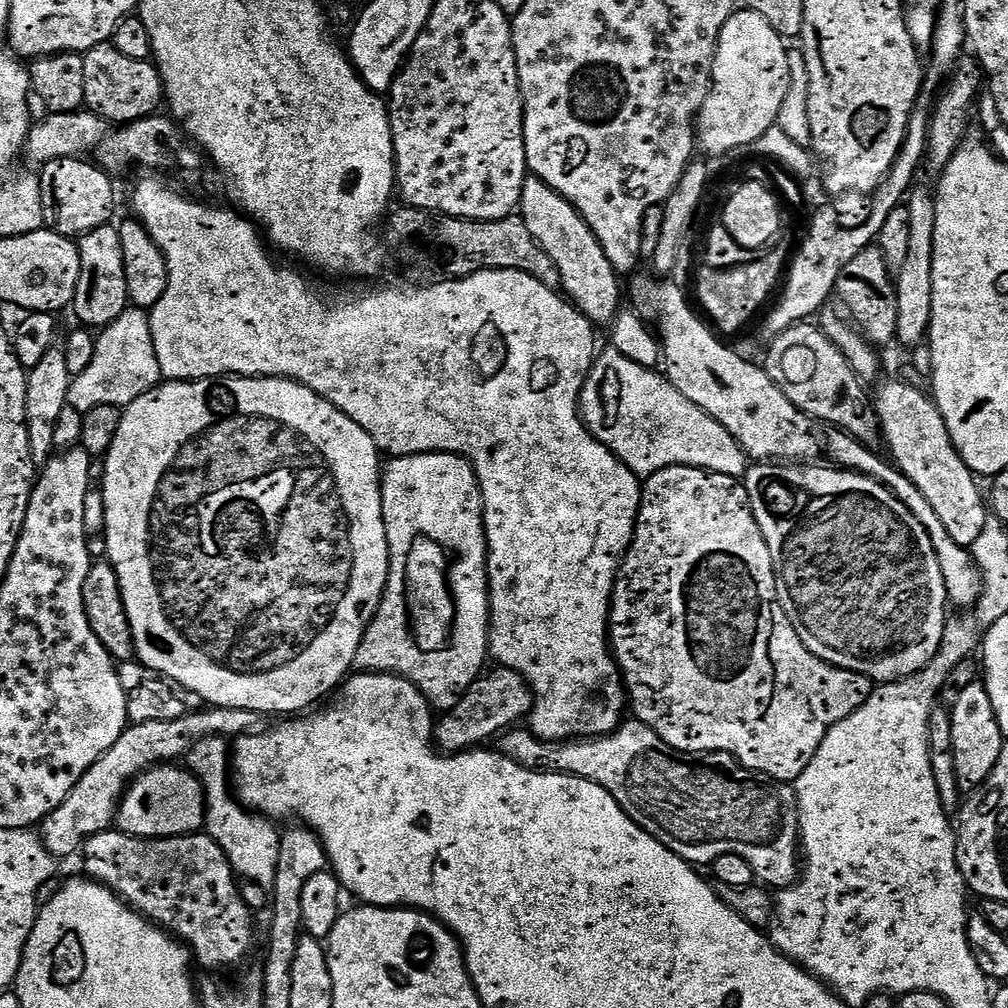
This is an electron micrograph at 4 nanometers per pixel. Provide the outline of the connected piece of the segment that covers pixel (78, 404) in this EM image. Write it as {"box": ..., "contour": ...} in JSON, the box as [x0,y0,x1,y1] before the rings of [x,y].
{"box":[68,307,161,414],"contour":[[[129,307],[95,339],[96,354],[93,362],[84,374],[73,379],[70,386],[68,402],[73,409],[83,414],[102,406],[125,409],[161,383],[158,354],[154,350],[152,337],[152,318],[145,309]]]}

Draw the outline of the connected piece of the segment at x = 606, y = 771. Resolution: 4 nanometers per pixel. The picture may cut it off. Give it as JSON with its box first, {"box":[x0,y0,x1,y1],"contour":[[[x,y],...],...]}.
{"box":[498,722,802,890],"contour":[[[639,722],[631,723],[632,724],[625,723],[623,727],[612,732],[609,736],[581,738],[575,742],[549,742],[536,739],[531,731],[528,730],[524,730],[524,732],[516,732],[520,730],[509,730],[499,737],[498,748],[504,755],[510,757],[514,762],[518,762],[524,768],[530,768],[537,772],[561,772],[567,776],[586,778],[590,782],[602,786],[615,798],[618,802],[618,806],[622,806],[622,810],[626,810],[626,814],[639,828],[646,830],[646,834],[658,838],[658,842],[662,842],[662,846],[666,846],[666,850],[678,854],[683,860],[688,861],[688,863],[693,866],[701,866],[700,864],[704,864],[704,866],[711,865],[713,860],[722,858],[722,854],[738,854],[738,858],[746,858],[746,862],[750,862],[752,875],[761,885],[767,886],[772,890],[791,888],[802,872],[800,811],[796,805],[795,787],[788,782],[769,780],[768,777],[762,775],[761,772],[751,772],[749,768],[739,764],[736,757],[726,754],[725,752],[705,752],[703,754],[679,752],[670,747],[666,742],[662,742],[662,738],[658,738],[658,734],[654,730],[650,730]]]}

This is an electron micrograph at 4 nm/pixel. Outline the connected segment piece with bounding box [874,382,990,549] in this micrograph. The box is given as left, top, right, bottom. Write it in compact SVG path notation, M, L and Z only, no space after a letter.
M903 382L895 383L889 388L882 389L880 397L876 396L874 400L883 439L886 442L888 439L888 448L892 451L891 459L896 467L906 474L906 478L910 478L914 482L914 486L918 486L918 490L922 490L926 502L930 502L930 506L934 506L934 514L938 514L938 518L942 518L942 526L946 526L950 538L954 538L954 542L958 542L958 546L971 549L972 544L982 534L983 528L990 524L990 508L986 503L985 493L984 496L980 493L980 488L976 485L977 477L958 454L935 399L923 388L915 388Z

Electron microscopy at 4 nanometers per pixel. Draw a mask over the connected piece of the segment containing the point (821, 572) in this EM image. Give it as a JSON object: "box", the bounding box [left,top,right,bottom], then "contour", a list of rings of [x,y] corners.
{"box":[746,462,950,685],"contour":[[[760,462],[749,467],[746,473],[748,501],[766,542],[772,547],[773,553],[778,554],[778,576],[782,581],[787,603],[794,613],[796,632],[805,646],[820,660],[833,664],[835,668],[844,668],[848,672],[862,674],[877,685],[890,684],[893,680],[904,680],[907,676],[913,676],[923,668],[929,667],[941,655],[944,627],[947,626],[950,617],[950,610],[948,610],[950,601],[940,565],[940,555],[934,550],[930,534],[926,526],[922,526],[922,522],[889,488],[885,488],[871,476],[841,470],[836,466],[812,467],[816,466],[785,466],[780,462]]]}

